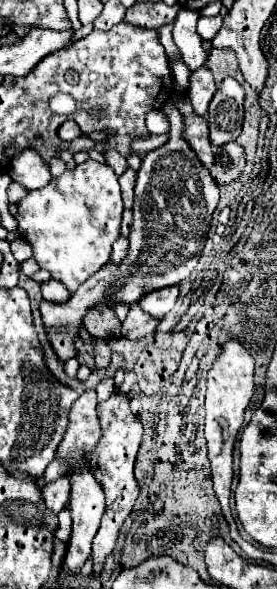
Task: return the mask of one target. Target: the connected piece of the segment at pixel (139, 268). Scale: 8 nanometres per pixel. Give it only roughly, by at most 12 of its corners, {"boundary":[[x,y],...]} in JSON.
{"boundary":[[173,103],[137,171],[129,253],[67,303],[41,301],[61,361],[95,303],[179,285],[219,189]]}

